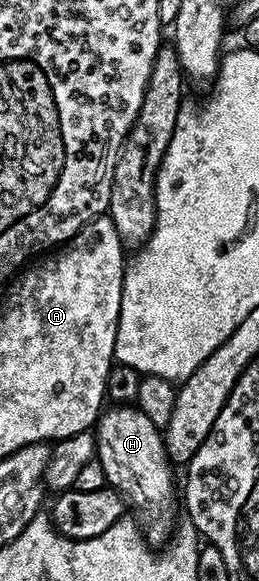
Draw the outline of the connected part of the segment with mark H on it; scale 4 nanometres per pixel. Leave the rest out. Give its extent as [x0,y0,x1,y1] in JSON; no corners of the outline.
[95,405,179,544]

